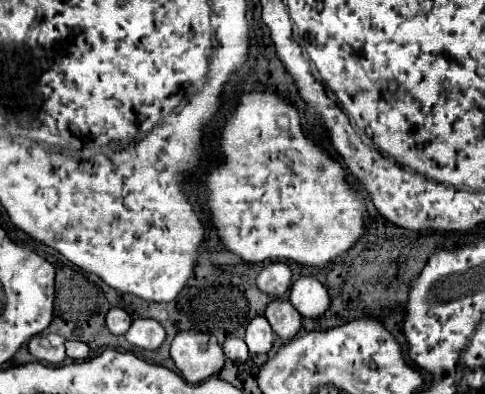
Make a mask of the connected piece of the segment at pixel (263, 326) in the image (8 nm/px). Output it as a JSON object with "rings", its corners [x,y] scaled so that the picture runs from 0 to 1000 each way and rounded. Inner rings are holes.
{"rings":[[[532,799],[524,805],[511,830],[507,830],[507,876],[515,886],[515,896],[553,896],[561,886],[561,871],[565,871],[565,840],[557,830],[557,820],[548,815],[544,799]]]}

